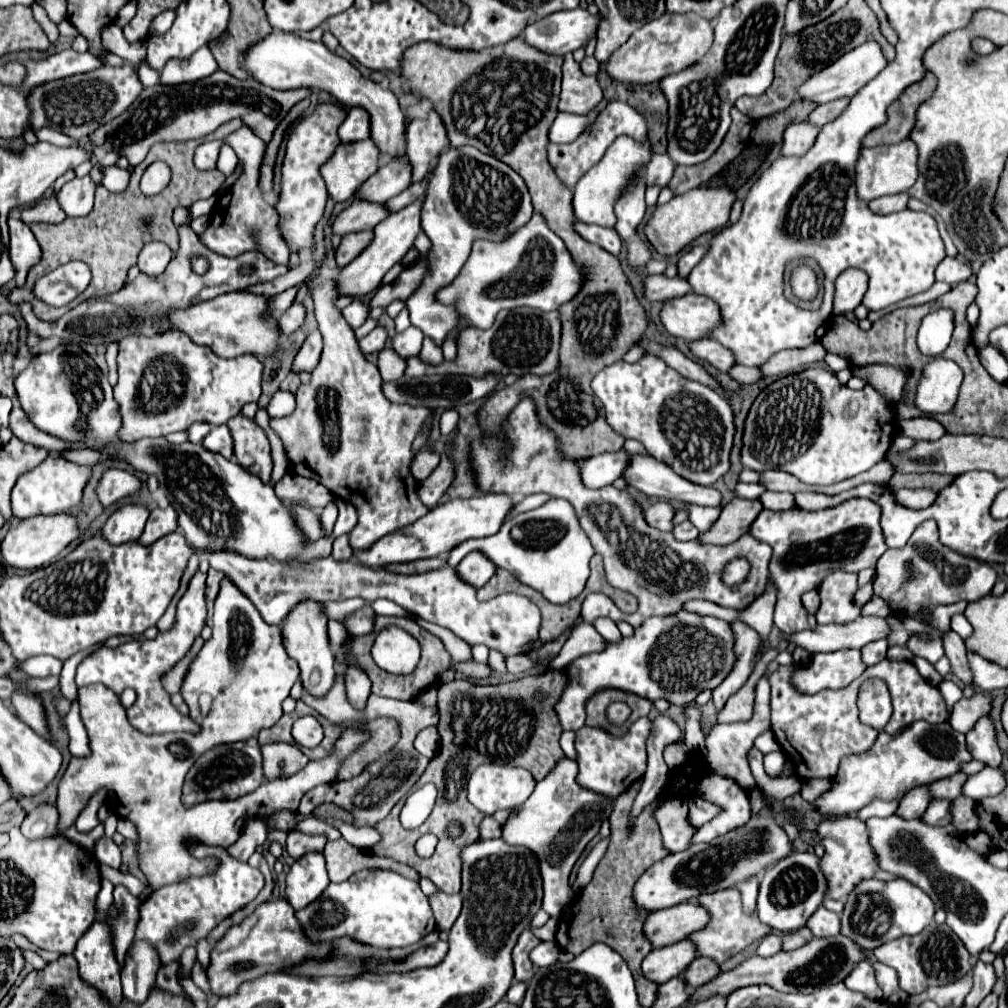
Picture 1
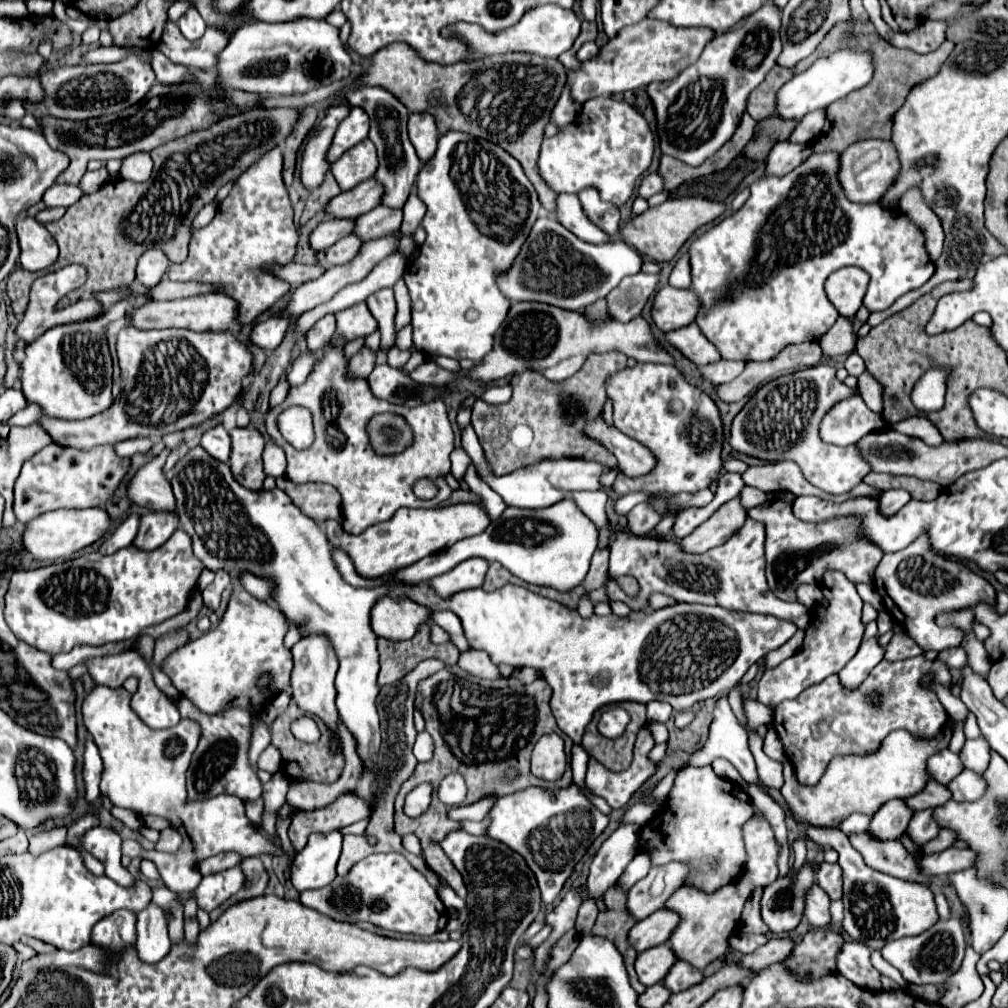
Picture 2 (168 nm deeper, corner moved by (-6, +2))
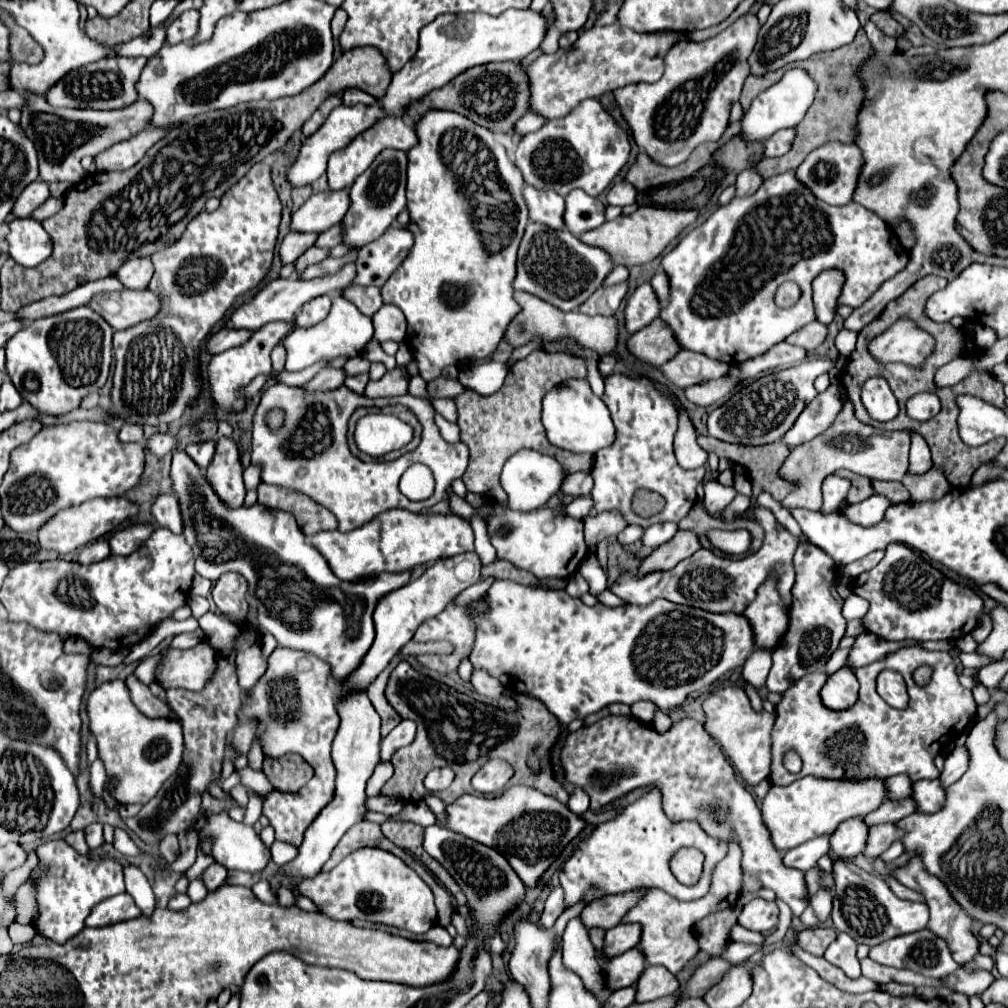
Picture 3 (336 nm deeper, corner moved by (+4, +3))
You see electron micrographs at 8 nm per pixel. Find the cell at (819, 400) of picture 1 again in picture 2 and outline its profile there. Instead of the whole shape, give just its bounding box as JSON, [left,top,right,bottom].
[730,365,870,495]

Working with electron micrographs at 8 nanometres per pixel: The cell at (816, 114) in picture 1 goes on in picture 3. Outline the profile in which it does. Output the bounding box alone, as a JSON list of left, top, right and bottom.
[764,128,796,156]

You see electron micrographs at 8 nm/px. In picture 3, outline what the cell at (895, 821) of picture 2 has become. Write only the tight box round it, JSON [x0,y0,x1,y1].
[830,816,870,858]

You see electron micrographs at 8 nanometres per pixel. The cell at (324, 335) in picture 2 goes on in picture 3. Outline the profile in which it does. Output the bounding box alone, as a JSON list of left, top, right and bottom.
[296,296,330,328]

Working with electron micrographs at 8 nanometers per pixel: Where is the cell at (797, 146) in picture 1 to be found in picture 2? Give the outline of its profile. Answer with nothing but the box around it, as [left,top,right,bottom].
[764,141,812,177]

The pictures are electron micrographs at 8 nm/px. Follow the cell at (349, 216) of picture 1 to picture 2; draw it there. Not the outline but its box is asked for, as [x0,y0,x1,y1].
[310,219,354,253]

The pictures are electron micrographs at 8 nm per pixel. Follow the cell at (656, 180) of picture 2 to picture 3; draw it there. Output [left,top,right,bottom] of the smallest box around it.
[608,182,636,206]

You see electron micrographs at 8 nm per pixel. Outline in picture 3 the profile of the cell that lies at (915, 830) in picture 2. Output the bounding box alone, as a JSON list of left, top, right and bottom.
[864,822,904,858]

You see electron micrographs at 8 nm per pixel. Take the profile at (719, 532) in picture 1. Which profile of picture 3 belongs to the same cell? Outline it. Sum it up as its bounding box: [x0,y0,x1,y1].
[638,530,700,574]

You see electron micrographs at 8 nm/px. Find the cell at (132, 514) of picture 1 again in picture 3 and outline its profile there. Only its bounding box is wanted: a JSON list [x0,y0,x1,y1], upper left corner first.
[78,540,110,564]

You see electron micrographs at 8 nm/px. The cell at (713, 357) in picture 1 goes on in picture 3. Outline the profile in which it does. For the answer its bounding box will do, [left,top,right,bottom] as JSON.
[628,318,682,366]

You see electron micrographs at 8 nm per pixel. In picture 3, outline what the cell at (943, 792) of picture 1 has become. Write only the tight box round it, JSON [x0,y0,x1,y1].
[864,798,916,826]

